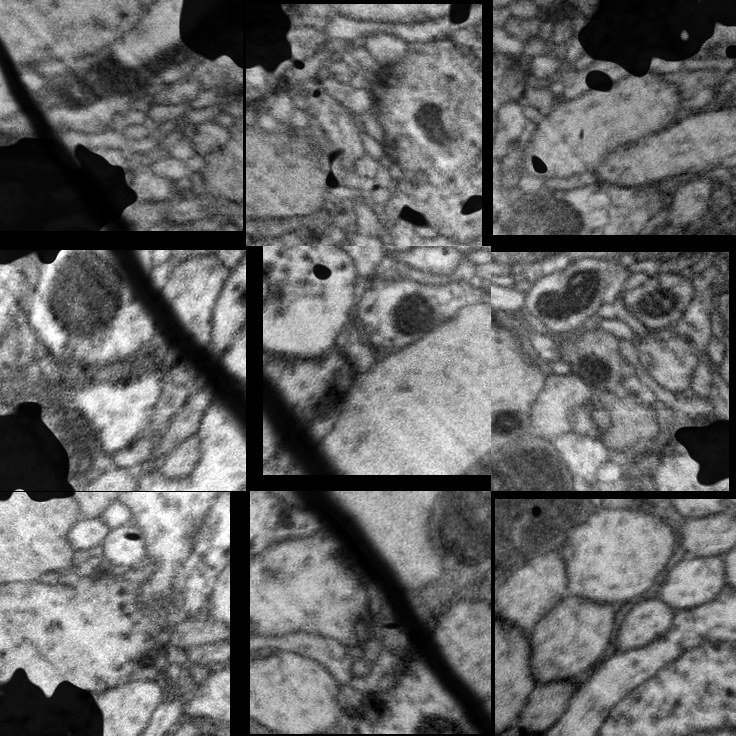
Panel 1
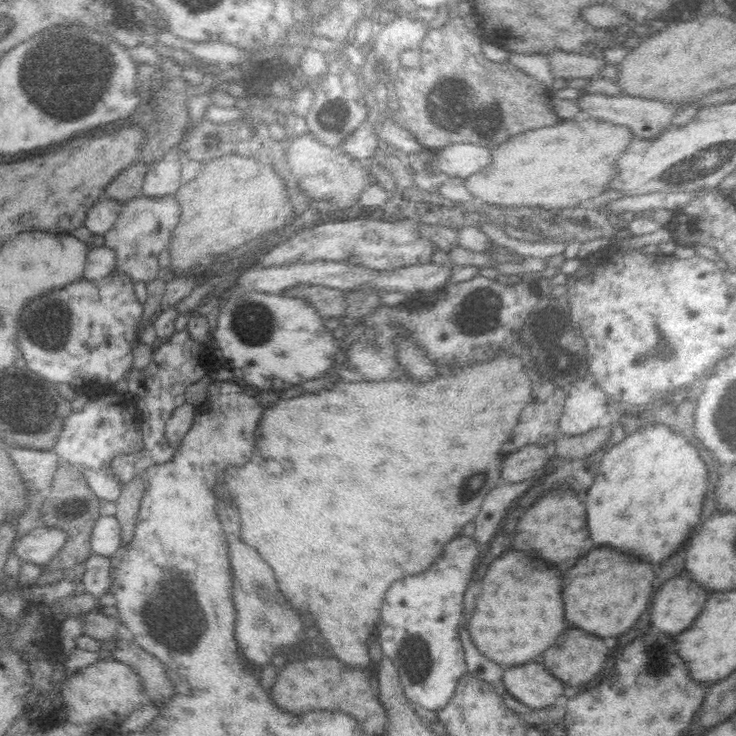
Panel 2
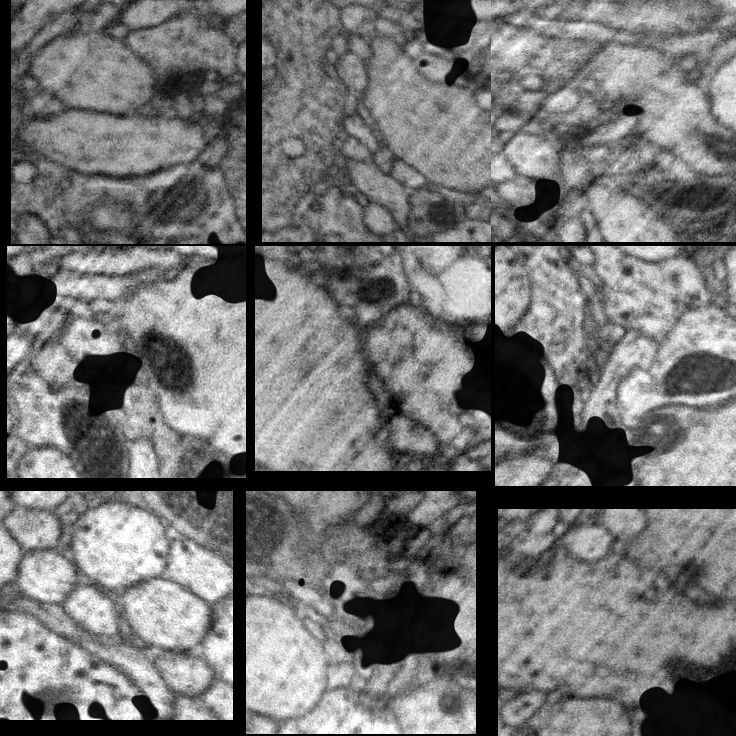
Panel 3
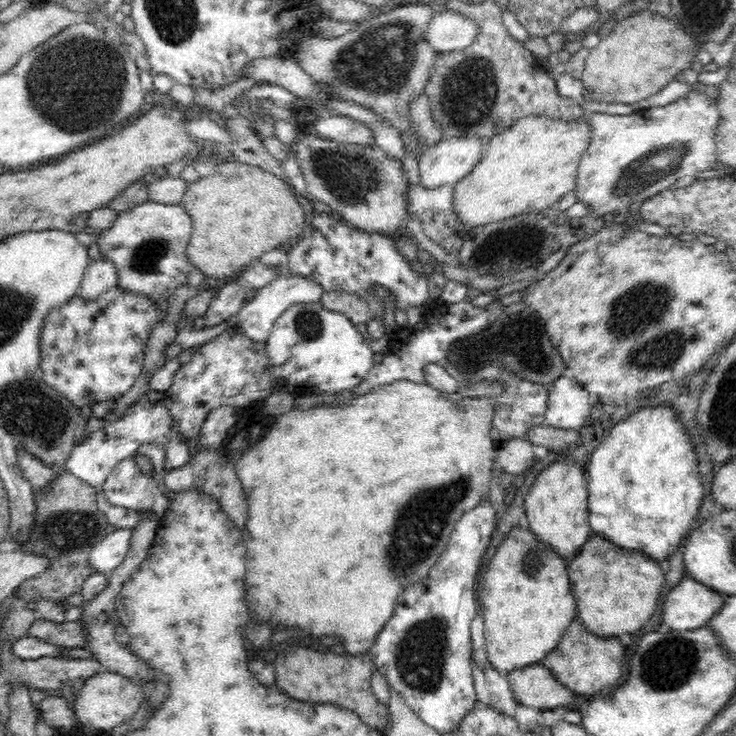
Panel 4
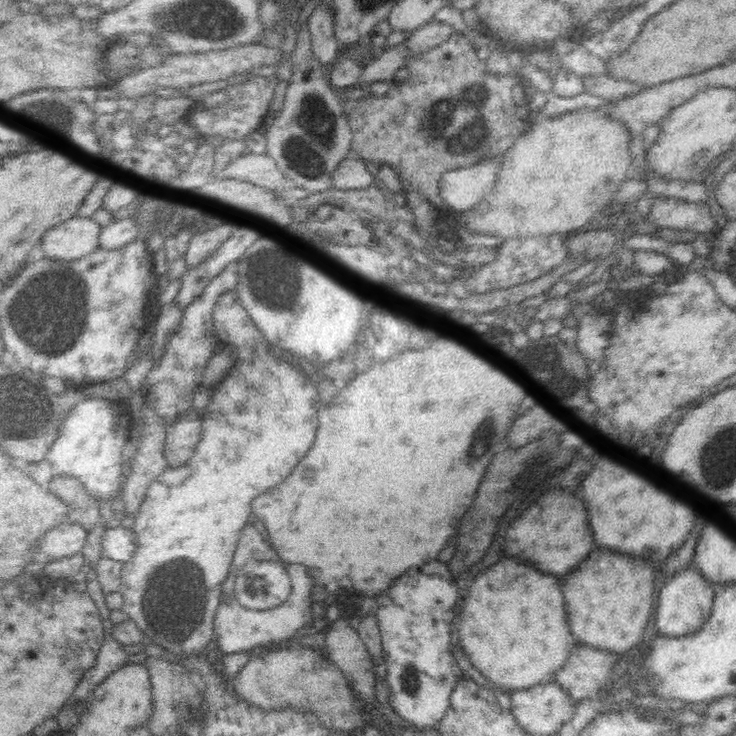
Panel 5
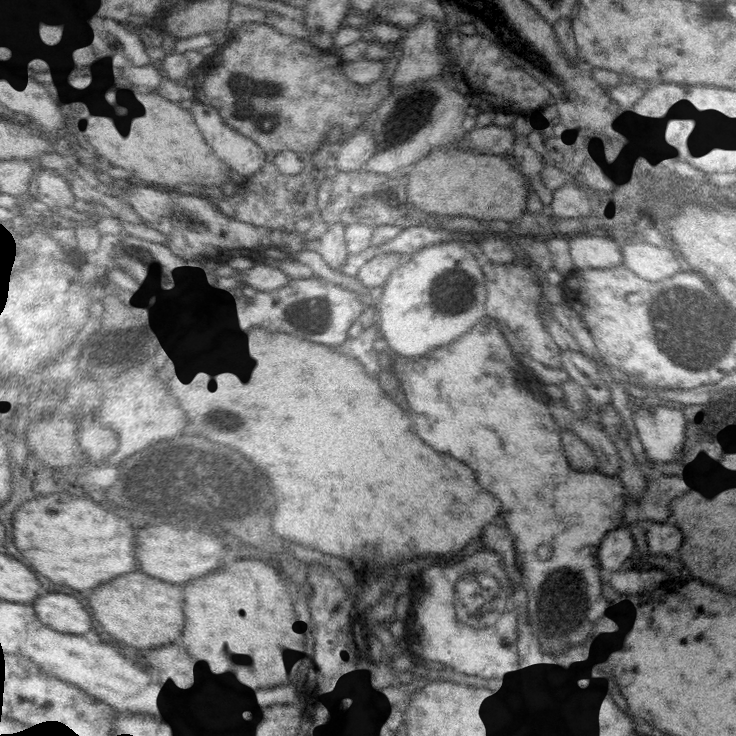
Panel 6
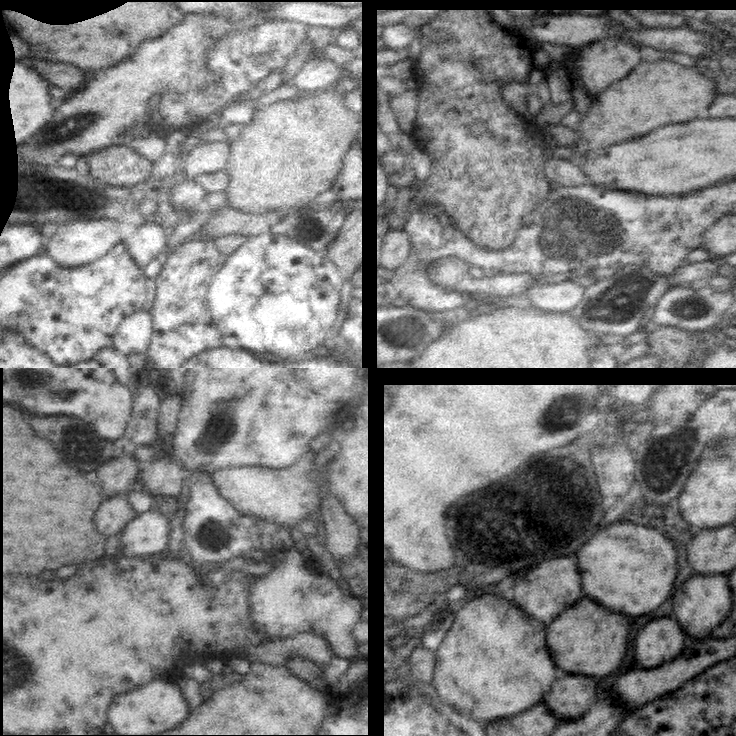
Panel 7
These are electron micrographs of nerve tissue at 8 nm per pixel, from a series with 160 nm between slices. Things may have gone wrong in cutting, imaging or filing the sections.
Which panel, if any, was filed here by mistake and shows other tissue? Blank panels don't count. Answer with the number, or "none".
none

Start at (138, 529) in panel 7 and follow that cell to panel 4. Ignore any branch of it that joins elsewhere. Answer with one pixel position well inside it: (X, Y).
(105, 556)

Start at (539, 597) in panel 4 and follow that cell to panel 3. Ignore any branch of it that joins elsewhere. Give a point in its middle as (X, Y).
(268, 660)

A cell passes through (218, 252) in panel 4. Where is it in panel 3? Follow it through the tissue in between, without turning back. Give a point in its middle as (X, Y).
(436, 130)

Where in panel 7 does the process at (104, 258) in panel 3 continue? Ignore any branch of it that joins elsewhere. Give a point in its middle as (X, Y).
(549, 297)

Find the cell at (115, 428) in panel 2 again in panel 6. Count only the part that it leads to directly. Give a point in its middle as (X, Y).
(662, 430)

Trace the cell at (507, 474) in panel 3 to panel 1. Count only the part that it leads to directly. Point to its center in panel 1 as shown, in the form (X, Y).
(413, 420)

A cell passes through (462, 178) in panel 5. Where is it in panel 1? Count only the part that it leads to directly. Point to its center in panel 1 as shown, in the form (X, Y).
(511, 124)

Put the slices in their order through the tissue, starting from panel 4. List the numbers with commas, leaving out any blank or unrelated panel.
4, 2, 5, 6, 1, 7, 3

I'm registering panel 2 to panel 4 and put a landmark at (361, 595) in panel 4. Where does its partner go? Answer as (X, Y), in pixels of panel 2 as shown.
(359, 600)

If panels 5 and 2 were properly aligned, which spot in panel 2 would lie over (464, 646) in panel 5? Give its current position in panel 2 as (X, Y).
(456, 639)

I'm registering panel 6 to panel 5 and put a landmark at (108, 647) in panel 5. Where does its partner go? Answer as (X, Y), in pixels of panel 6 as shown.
(621, 668)

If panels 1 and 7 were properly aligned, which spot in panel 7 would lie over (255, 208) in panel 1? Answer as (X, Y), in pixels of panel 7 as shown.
(260, 209)

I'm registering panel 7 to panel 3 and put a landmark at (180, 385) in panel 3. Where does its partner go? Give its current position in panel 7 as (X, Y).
(570, 412)

